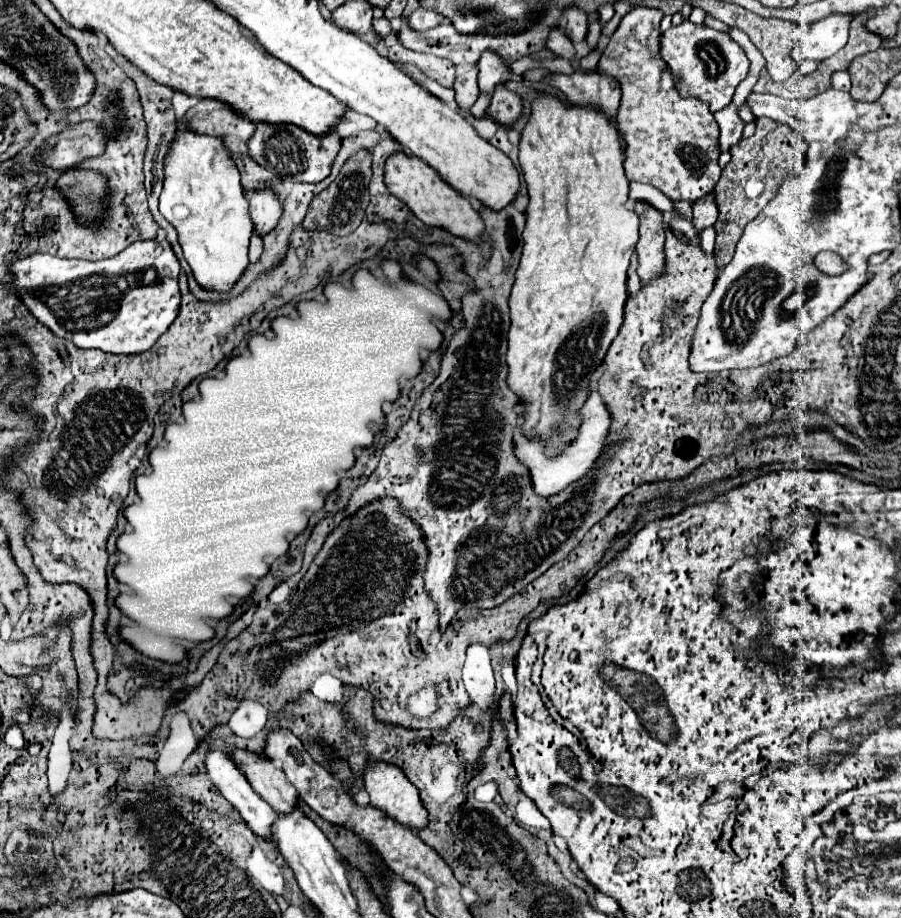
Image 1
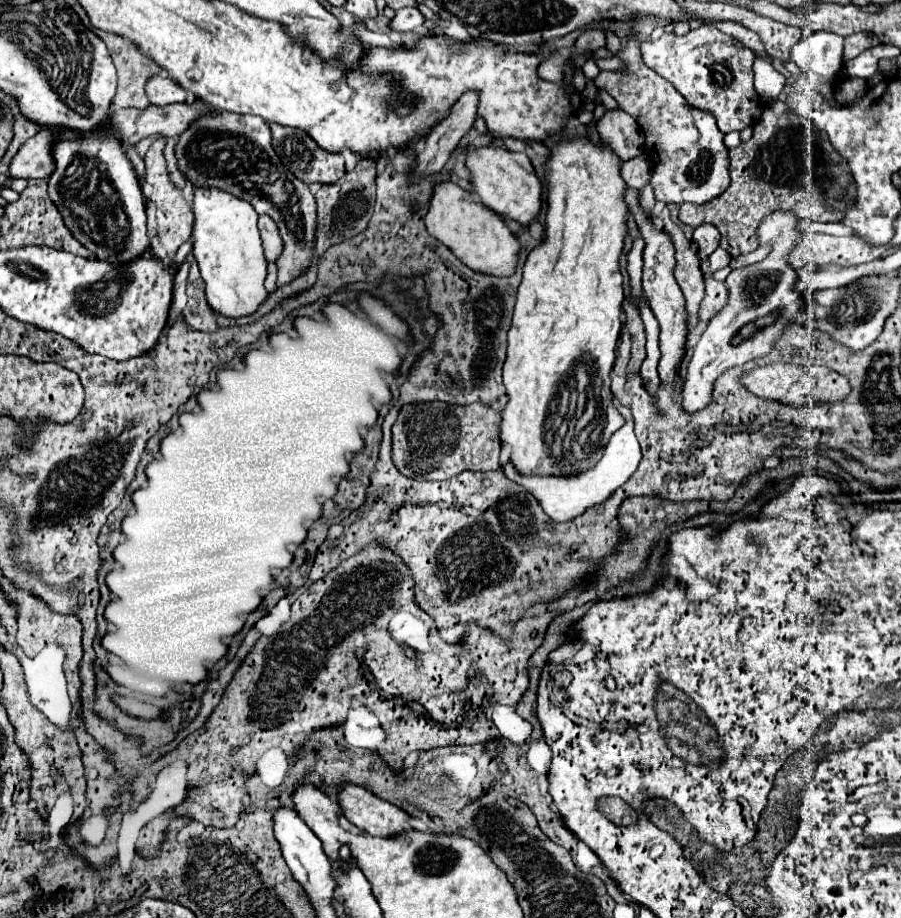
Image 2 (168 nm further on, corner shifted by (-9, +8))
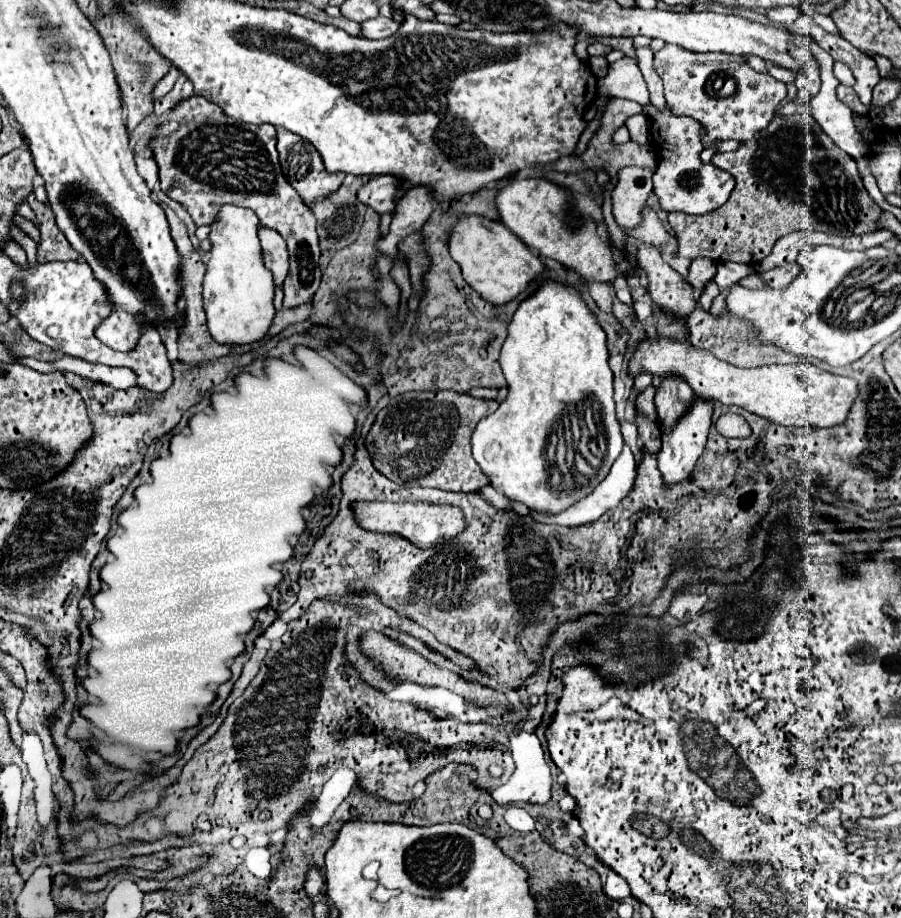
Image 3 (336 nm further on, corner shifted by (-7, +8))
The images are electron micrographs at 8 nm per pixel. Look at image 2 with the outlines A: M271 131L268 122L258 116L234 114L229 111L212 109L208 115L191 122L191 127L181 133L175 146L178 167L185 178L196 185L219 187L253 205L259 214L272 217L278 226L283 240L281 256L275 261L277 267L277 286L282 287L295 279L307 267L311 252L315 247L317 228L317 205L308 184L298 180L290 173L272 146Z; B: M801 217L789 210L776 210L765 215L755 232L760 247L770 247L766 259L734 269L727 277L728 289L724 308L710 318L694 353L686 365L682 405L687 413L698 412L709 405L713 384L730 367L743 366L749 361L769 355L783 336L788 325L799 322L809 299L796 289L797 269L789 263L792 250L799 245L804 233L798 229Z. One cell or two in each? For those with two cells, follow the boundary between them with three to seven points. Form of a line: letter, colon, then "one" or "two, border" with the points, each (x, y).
A: one
B: one

